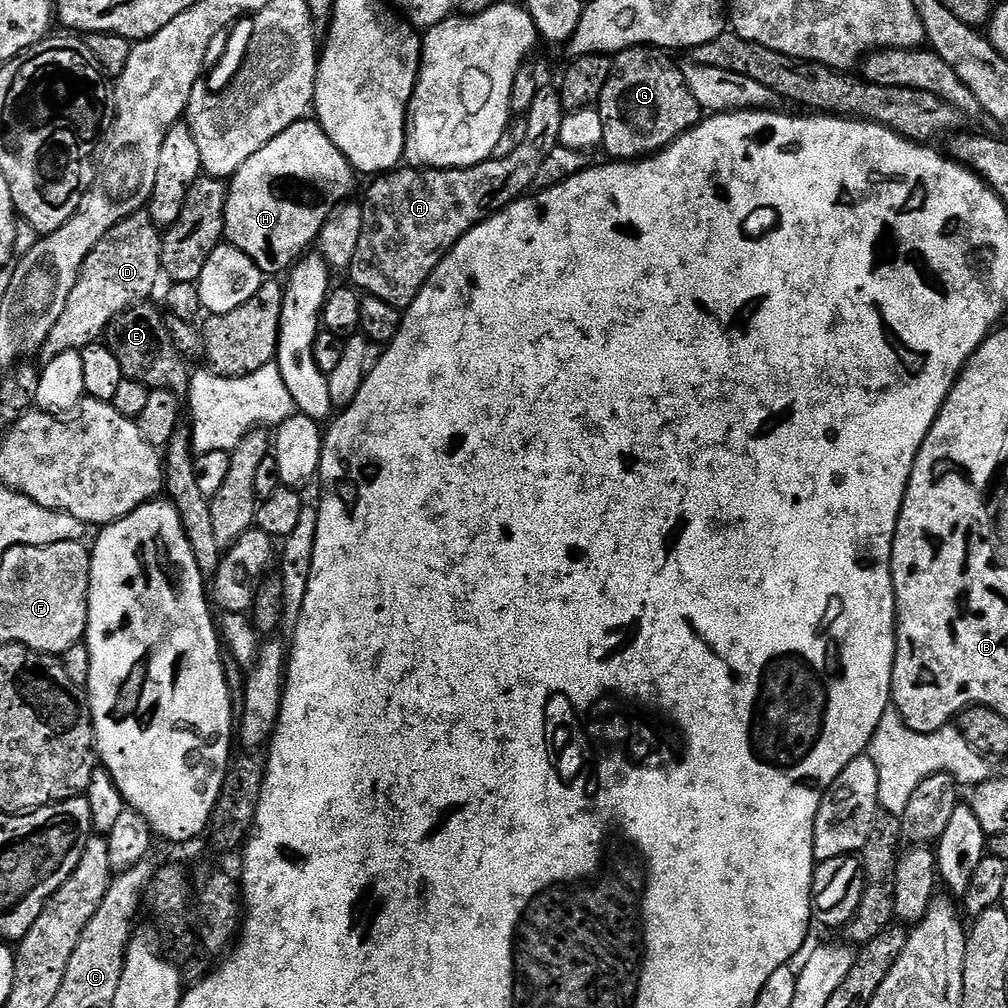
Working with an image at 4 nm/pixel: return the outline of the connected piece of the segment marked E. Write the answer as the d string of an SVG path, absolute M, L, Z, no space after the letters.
M137 302L112 319L106 343L114 358L118 358L118 366L122 366L124 379L142 382L150 390L167 390L184 398L188 395L190 368L174 346L164 318L165 313L159 312L152 302Z

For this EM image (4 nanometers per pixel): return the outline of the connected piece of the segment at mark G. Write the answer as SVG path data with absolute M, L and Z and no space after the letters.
M641 46L627 48L615 57L612 77L606 82L606 90L600 95L599 110L602 118L603 151L608 151L613 161L635 162L657 152L664 151L684 132L688 132L702 119L702 109L694 102L694 94L686 86L681 65L671 60L667 51Z

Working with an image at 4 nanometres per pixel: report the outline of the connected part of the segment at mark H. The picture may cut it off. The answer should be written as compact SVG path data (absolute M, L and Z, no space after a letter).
M305 118L294 122L285 132L278 134L278 138L266 142L254 158L246 158L244 165L230 177L224 215L227 243L242 250L242 254L252 259L261 272L272 278L279 277L319 241L322 226L332 219L333 212L353 199L356 179L358 176L352 163L342 154L342 150L338 150L338 146L334 146L334 142L330 142L319 120Z

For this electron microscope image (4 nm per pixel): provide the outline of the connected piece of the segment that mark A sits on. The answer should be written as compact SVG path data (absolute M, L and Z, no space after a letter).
M542 86L534 97L530 110L523 117L522 127L526 138L506 158L484 160L478 166L469 168L401 166L377 175L373 179L376 181L369 186L368 193L362 199L362 234L358 237L358 250L354 250L350 269L351 283L361 293L382 298L382 302L390 302L390 306L395 308L408 309L412 305L412 299L422 290L430 274L434 274L442 258L471 228L521 199L535 185L542 162L546 162L550 150L559 145L564 114L559 87Z

